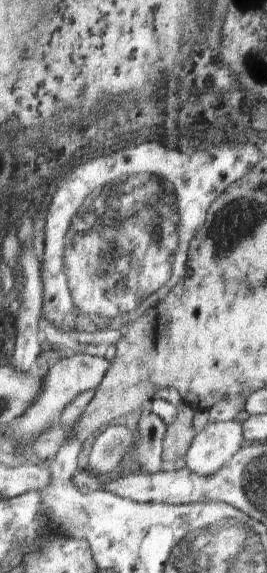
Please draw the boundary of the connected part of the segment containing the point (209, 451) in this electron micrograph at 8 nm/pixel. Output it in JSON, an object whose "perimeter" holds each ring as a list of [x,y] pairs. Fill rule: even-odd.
{"perimeter":[[[239,419],[208,424],[198,433],[186,456],[187,466],[202,476],[217,473],[247,442]]]}

